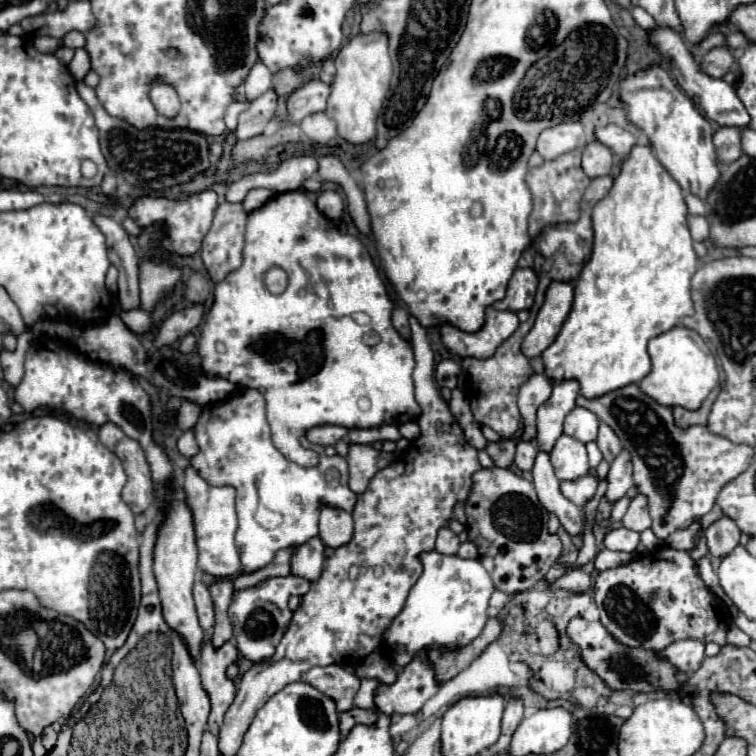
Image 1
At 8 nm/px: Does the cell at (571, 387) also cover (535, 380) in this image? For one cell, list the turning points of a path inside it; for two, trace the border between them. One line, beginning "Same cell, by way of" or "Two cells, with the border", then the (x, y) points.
Two cells, with the border (534, 441), (536, 434), (536, 411), (542, 403), (550, 399), (551, 382)

